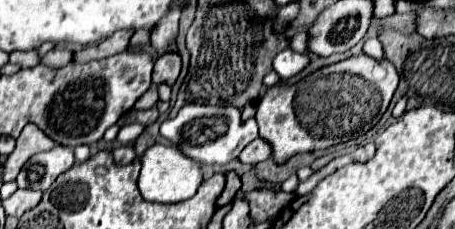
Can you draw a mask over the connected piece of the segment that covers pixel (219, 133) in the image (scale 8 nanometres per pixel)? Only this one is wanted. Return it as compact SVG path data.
M184 106L176 118L168 118L160 126L160 134L170 140L182 154L200 164L226 164L236 158L252 140L258 138L256 120L242 122L236 106Z

